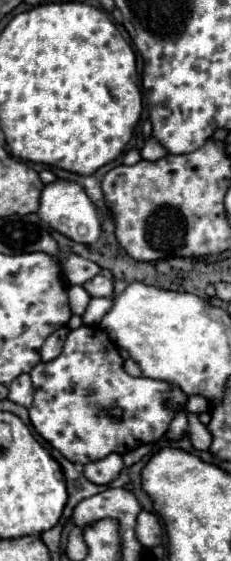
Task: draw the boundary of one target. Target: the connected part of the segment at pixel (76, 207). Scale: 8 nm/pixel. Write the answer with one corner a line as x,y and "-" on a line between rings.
57,179
55,183
45,185
43,193
41,193
41,205
37,215
55,231
67,235
69,239
77,241
77,243
95,243
101,235
101,225
99,225
99,217
95,213
95,205
91,203
91,199
87,197
87,193
83,191
81,185
73,183
73,181
63,181

